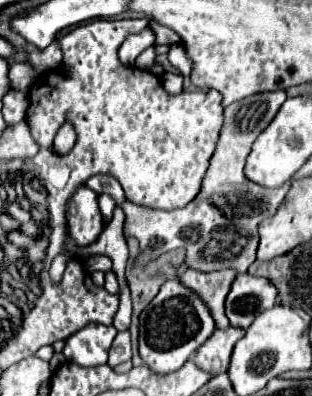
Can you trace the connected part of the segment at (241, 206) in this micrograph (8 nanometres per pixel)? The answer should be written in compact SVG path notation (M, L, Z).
M283 90L259 92L239 102L233 102L225 108L223 126L217 138L215 152L209 160L209 168L203 176L201 192L185 208L159 212L159 210L149 210L145 206L137 206L125 198L121 184L111 176L93 176L85 182L93 192L109 194L115 200L115 204L123 208L125 212L123 232L135 236L141 244L139 256L135 258L135 266L145 266L147 262L159 258L163 252L183 246L187 250L185 254L187 268L199 272L215 272L223 268L233 268L239 274L247 272L247 268L255 262L255 252L259 244L257 224L273 216L273 212L279 208L279 204L283 202L289 190L289 182L281 188L261 188L245 180L243 166L247 154L251 152L251 144L271 124L285 98L287 96Z

